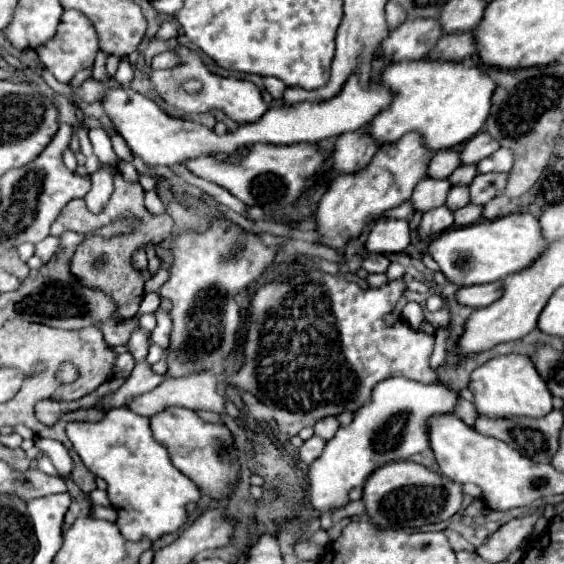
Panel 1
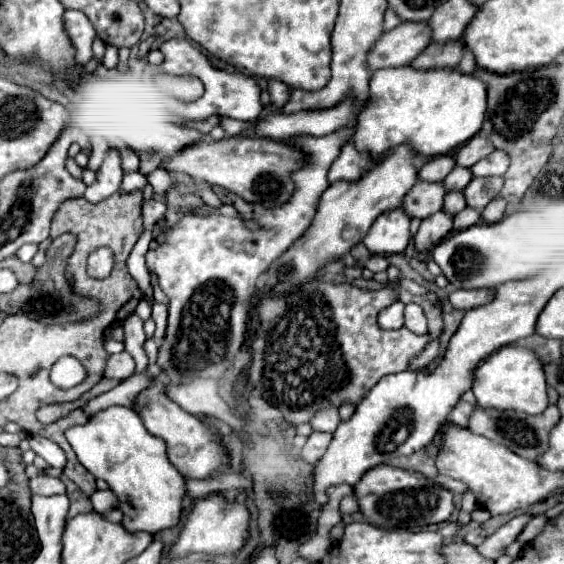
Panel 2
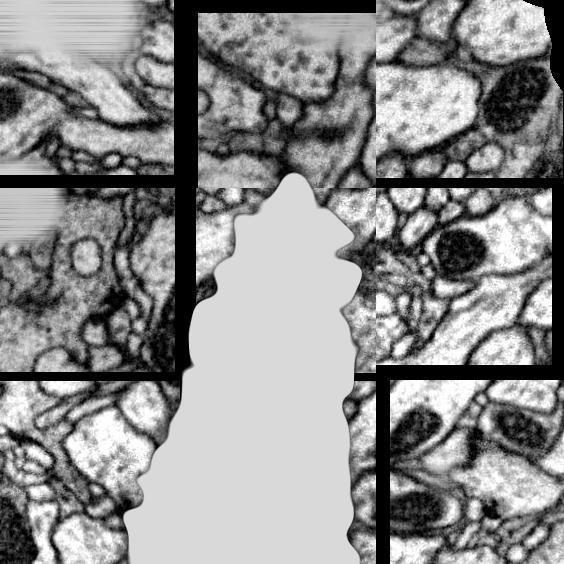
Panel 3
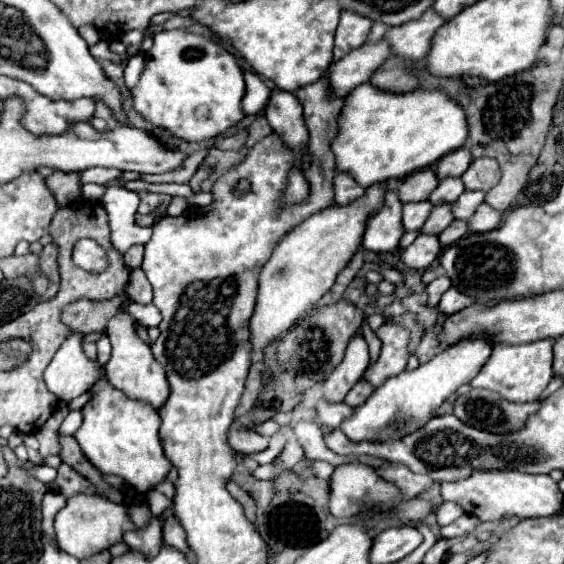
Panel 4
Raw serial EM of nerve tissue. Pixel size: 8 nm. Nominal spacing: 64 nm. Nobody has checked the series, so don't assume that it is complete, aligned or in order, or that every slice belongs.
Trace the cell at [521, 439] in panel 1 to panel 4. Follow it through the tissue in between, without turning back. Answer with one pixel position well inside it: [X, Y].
[479, 409]

